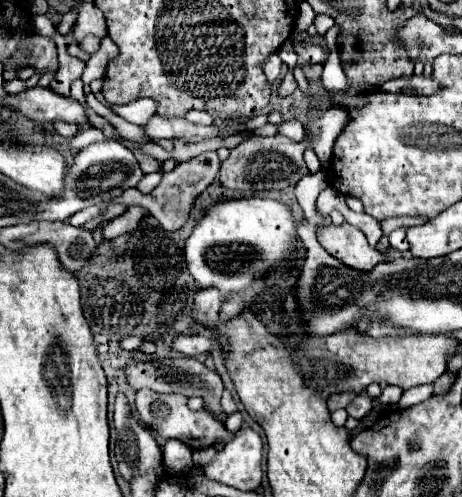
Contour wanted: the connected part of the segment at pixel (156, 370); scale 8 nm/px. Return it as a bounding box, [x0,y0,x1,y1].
[126,358,224,422]

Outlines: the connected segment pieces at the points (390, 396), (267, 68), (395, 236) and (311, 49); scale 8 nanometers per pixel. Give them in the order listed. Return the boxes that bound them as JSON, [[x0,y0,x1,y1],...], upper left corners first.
[[380,386,404,404],[264,54,282,84],[390,228,410,252],[294,44,328,62]]

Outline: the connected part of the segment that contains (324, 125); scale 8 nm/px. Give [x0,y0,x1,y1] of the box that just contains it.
[306,106,348,166]

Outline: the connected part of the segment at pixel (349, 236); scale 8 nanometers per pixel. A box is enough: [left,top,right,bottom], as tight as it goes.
[316,222,384,270]

